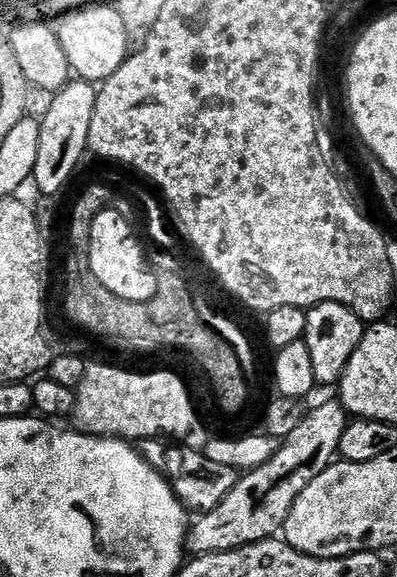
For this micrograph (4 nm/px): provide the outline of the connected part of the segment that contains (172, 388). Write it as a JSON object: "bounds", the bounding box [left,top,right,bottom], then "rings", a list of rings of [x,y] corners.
{"bounds":[75,364,200,440],"rings":[[[92,364],[75,392],[75,429],[82,434],[121,440],[188,440],[200,426],[187,384],[168,370],[160,370],[157,374],[135,374],[132,370],[119,370],[116,366]]]}

